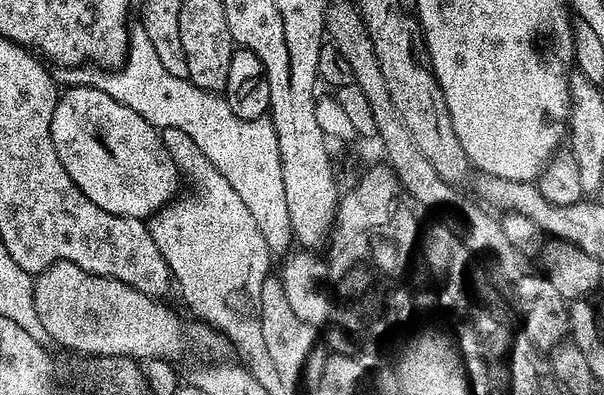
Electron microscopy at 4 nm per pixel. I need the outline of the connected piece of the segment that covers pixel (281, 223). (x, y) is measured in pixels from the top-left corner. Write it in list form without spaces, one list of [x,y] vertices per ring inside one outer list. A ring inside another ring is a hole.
[[[140,22],[129,27],[128,57],[119,68],[105,70],[95,64],[60,66],[55,69],[54,79],[60,86],[90,86],[102,90],[110,94],[110,98],[122,102],[122,106],[130,106],[134,114],[142,114],[142,118],[158,130],[186,130],[186,134],[194,138],[198,150],[218,166],[218,174],[222,174],[222,178],[234,186],[238,198],[246,202],[246,210],[254,214],[254,222],[258,222],[258,230],[262,230],[262,238],[266,238],[269,253],[284,254],[293,247],[290,210],[286,210],[286,186],[282,186],[278,134],[274,134],[271,119],[238,118],[223,95],[194,86],[187,76],[174,77],[162,66]]]

